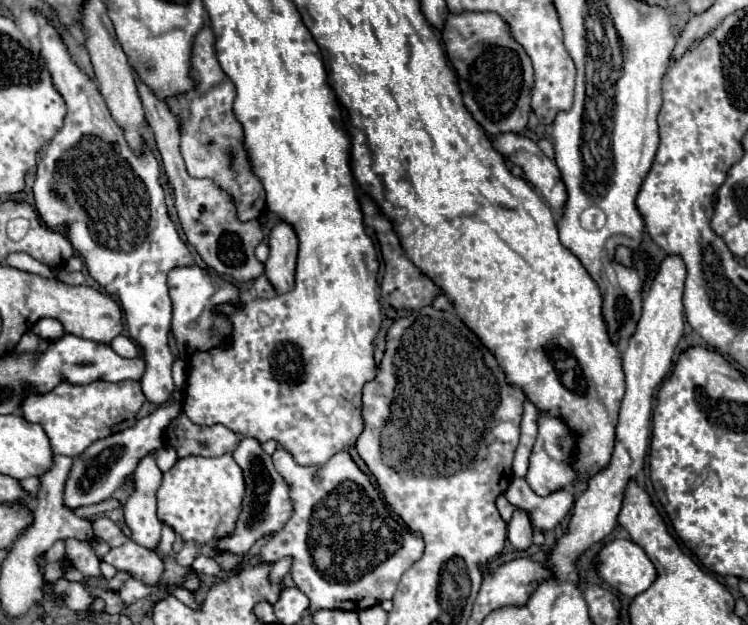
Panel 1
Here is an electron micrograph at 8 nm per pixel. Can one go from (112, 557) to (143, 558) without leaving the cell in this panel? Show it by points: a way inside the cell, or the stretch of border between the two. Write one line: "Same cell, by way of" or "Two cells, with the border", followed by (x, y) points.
Same cell, by way of (122, 558), (141, 561)

